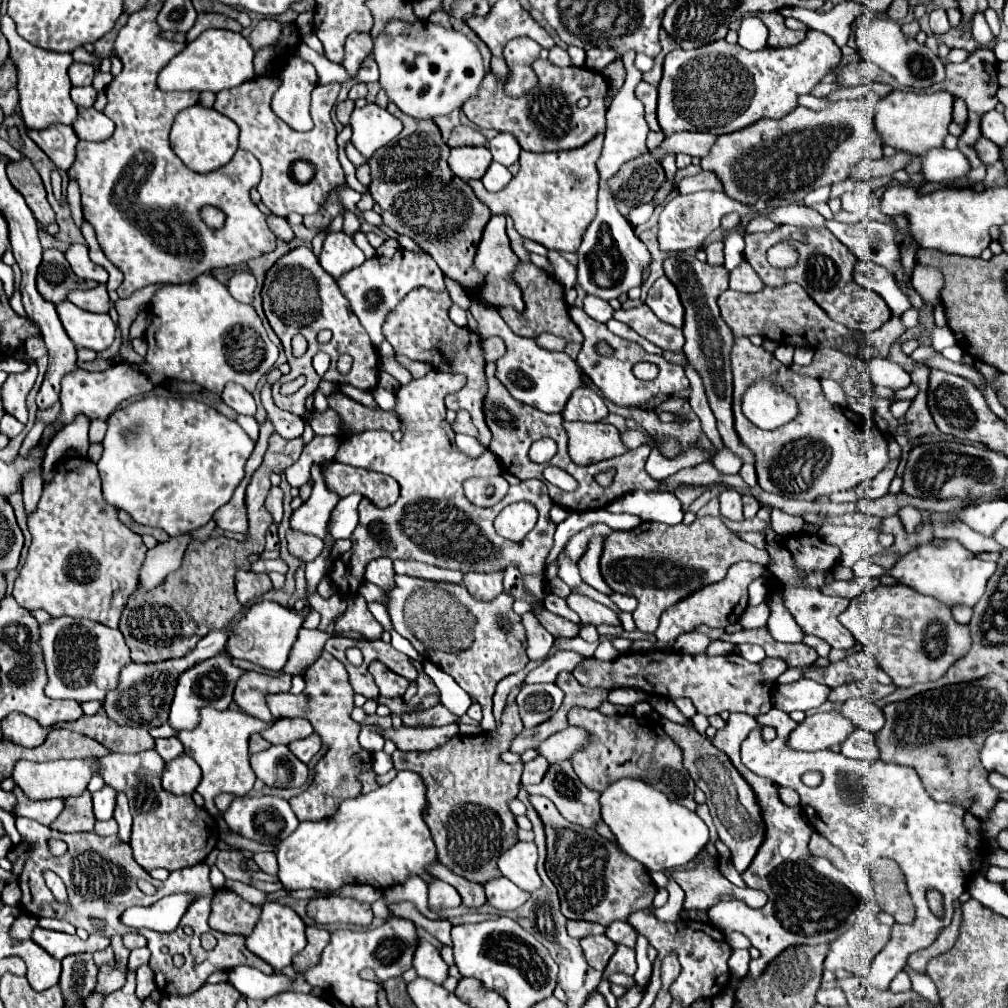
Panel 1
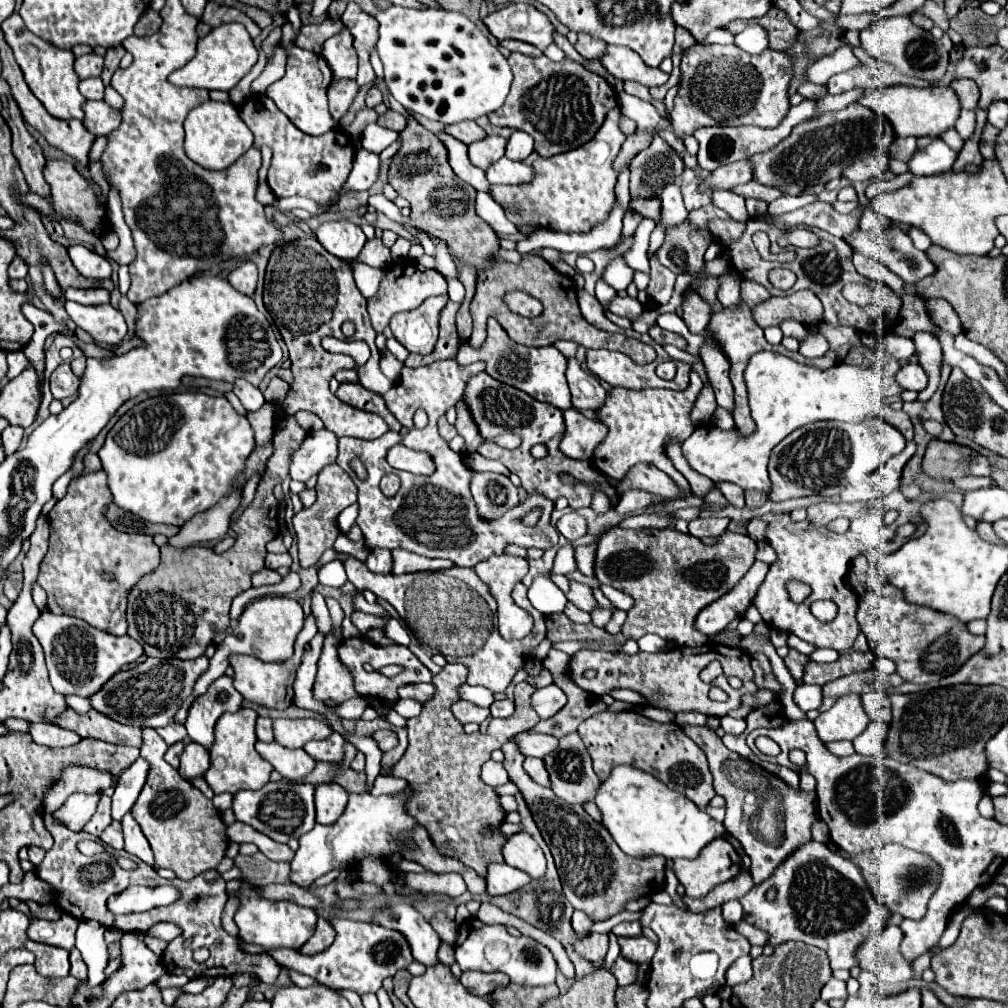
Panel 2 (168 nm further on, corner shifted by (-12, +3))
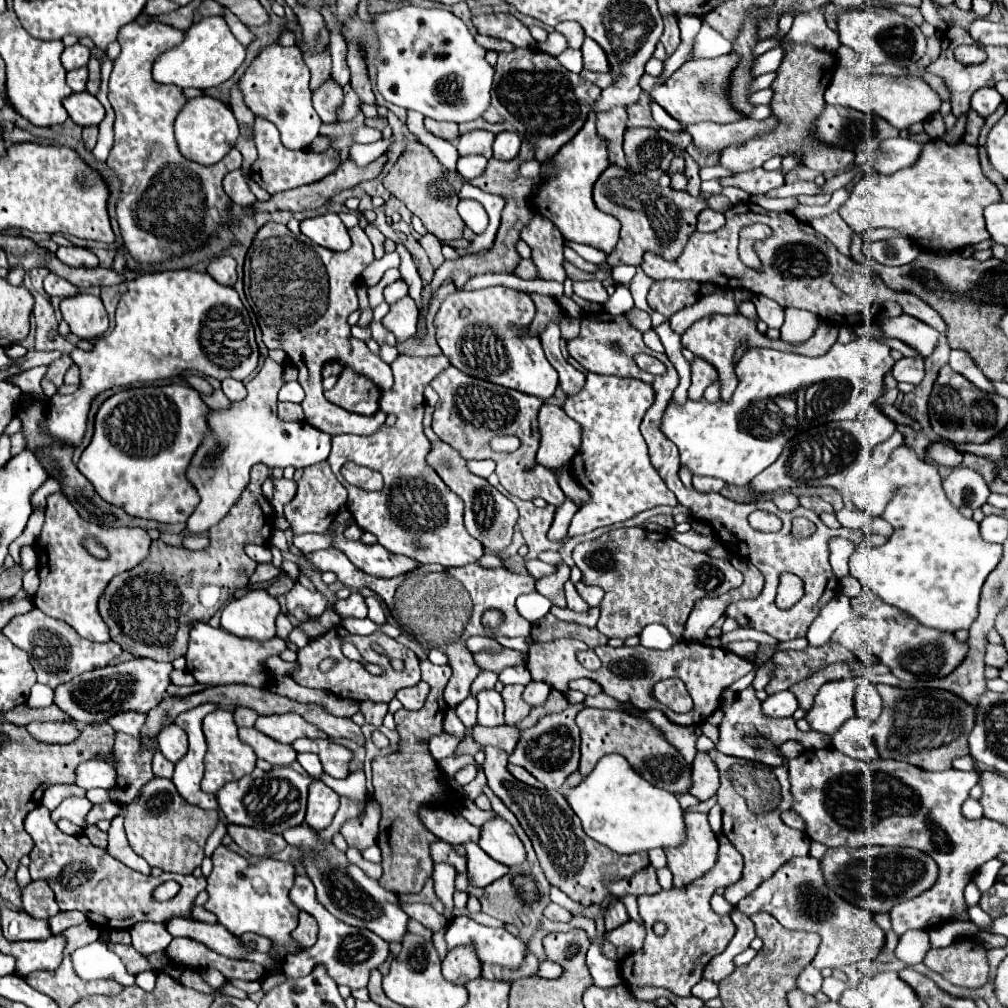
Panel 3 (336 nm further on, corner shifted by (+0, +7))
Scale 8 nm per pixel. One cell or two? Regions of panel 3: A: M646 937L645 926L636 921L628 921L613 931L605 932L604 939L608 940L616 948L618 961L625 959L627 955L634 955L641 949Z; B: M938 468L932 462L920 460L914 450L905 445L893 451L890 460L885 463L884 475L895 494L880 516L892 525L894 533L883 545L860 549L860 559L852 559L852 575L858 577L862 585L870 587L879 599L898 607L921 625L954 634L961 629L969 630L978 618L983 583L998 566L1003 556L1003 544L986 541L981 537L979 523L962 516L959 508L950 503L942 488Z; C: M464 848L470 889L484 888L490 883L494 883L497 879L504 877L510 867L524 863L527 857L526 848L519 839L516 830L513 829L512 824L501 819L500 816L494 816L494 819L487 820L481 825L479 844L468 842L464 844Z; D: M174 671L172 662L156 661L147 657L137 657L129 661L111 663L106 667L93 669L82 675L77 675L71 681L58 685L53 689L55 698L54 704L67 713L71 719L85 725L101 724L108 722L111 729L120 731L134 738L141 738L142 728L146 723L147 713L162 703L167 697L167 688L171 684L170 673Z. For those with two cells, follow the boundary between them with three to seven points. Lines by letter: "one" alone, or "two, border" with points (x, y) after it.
A: one
B: one
C: two, border (479, 844), (490, 856), (509, 867)
D: two, border (146, 714), (136, 710), (122, 711), (114, 714), (106, 721)

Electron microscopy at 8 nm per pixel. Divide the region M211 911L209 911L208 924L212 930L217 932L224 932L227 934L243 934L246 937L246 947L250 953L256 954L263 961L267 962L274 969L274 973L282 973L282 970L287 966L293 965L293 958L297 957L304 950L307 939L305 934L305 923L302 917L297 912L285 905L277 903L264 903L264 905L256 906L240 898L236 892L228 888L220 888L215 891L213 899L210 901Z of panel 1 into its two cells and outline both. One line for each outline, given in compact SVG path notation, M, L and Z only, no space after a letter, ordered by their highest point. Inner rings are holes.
M228 888L215 891L210 901L208 924L212 930L227 934L250 935L261 917L261 907L240 898Z
M264 903L261 906L261 917L254 931L246 937L246 947L250 953L256 954L274 969L274 973L282 973L287 966L293 965L293 958L304 950L307 939L305 934L305 923L297 912L285 905L277 903Z

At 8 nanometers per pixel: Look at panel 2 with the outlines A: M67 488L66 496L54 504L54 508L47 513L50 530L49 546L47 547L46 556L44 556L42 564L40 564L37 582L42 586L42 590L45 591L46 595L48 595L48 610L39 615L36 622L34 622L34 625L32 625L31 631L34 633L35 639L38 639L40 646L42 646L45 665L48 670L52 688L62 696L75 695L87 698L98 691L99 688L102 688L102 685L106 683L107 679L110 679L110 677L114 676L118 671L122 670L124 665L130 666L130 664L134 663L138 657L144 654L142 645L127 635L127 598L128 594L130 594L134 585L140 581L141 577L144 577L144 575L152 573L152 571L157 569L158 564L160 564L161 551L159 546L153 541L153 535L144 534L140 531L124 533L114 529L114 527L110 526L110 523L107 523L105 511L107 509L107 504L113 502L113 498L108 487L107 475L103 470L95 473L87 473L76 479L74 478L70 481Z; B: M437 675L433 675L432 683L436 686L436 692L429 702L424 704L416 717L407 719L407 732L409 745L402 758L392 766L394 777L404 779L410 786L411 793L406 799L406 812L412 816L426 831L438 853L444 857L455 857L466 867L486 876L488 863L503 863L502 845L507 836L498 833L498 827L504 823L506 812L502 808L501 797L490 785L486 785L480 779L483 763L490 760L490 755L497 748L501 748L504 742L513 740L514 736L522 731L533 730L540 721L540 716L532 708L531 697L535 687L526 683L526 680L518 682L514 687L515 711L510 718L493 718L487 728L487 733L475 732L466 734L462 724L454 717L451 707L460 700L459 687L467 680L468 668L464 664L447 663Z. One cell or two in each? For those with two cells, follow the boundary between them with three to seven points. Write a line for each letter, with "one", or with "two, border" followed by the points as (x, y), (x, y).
A: two, border (48, 610), (80, 618), (109, 634), (126, 634)
B: one

